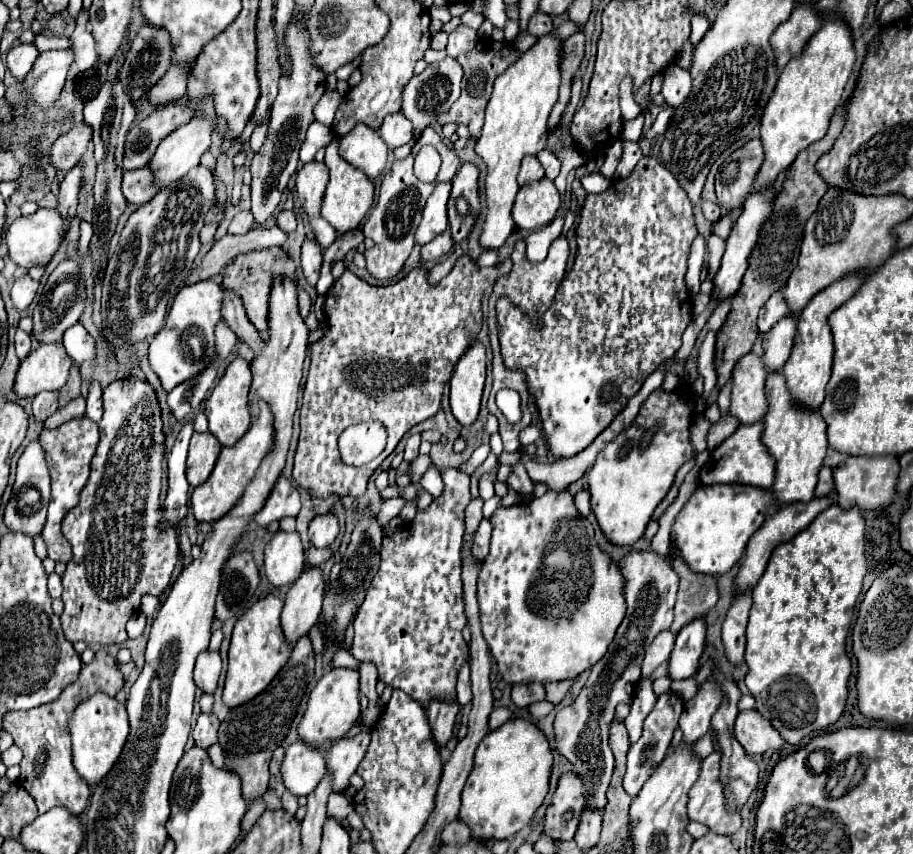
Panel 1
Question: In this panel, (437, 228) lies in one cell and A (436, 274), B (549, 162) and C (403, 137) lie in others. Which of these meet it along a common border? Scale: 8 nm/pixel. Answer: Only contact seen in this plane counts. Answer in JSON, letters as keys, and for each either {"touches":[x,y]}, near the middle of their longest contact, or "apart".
{"A":"apart","B":"apart","C":"apart"}

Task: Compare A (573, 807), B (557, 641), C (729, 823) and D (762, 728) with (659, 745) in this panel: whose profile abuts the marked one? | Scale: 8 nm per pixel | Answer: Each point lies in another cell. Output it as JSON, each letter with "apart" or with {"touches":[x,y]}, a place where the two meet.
{"A":"apart","B":"apart","C":"apart","D":"apart"}

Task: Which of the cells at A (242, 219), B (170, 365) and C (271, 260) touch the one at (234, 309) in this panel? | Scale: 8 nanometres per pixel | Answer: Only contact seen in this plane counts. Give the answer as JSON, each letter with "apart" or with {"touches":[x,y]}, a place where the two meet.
{"A":"apart","B":{"touches":[220,303]},"C":{"touches":[245,311]}}

